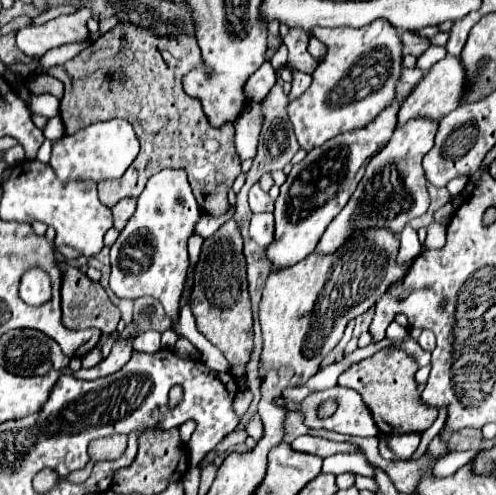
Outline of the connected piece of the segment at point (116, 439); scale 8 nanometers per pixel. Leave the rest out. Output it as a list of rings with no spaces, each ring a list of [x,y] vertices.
[[[115,434],[92,441],[88,453],[92,462],[115,460],[119,458],[127,446],[127,436]]]

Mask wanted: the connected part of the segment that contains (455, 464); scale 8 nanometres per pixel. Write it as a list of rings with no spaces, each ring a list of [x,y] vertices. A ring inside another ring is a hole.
[[[480,450],[478,451],[459,451],[457,452],[449,452],[445,458],[441,458],[437,464],[435,464],[435,468],[433,468],[433,472],[435,472],[435,476],[451,476],[453,472],[457,472],[461,466],[465,466],[465,464],[469,464],[473,458],[477,456]]]

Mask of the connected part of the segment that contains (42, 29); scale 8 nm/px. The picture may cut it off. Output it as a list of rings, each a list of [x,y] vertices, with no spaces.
[[[81,8],[75,14],[57,16],[55,20],[41,24],[41,26],[25,26],[17,30],[17,46],[23,54],[31,58],[41,58],[47,50],[69,44],[69,42],[83,42],[87,32],[87,14],[91,14],[87,8]]]

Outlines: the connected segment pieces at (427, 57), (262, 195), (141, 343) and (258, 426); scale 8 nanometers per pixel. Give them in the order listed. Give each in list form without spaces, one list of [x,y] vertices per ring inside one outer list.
[[[429,46],[429,50],[421,56],[421,58],[417,58],[417,68],[419,70],[423,70],[423,72],[427,72],[435,62],[439,62],[441,58],[445,58],[445,48],[443,46]]]
[[[255,184],[249,192],[249,206],[255,214],[257,212],[273,212],[275,210],[275,200],[267,192],[263,192],[259,188],[259,184]]]
[[[149,330],[149,332],[141,332],[137,338],[135,338],[135,350],[137,352],[147,352],[147,354],[153,354],[157,350],[161,350],[161,344],[159,344],[159,338],[161,334],[155,332],[155,330]]]
[[[255,414],[246,426],[246,431],[249,436],[255,439],[256,442],[261,439],[263,435],[263,423],[258,414]]]

